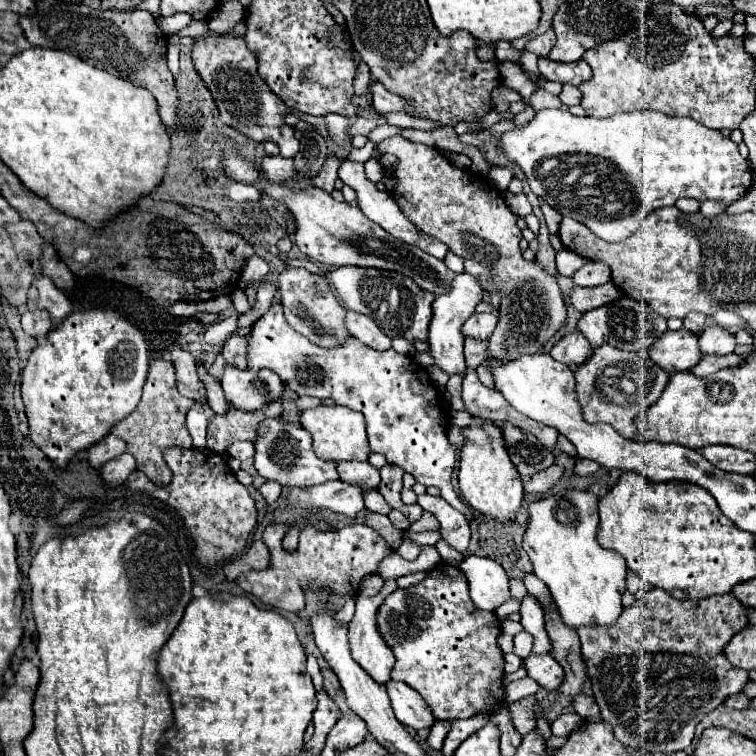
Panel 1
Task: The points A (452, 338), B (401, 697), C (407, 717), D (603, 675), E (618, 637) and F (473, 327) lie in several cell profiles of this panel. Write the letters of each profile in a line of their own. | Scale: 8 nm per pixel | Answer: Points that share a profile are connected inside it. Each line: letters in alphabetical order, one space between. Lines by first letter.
A
B C
D E
F

